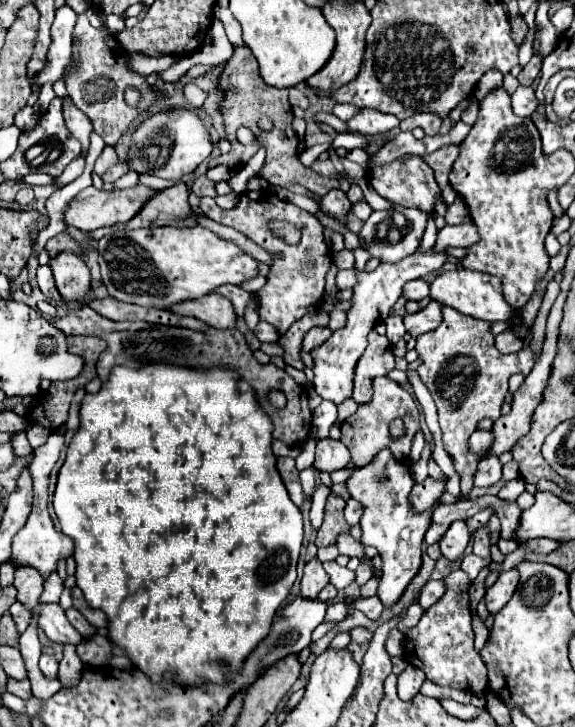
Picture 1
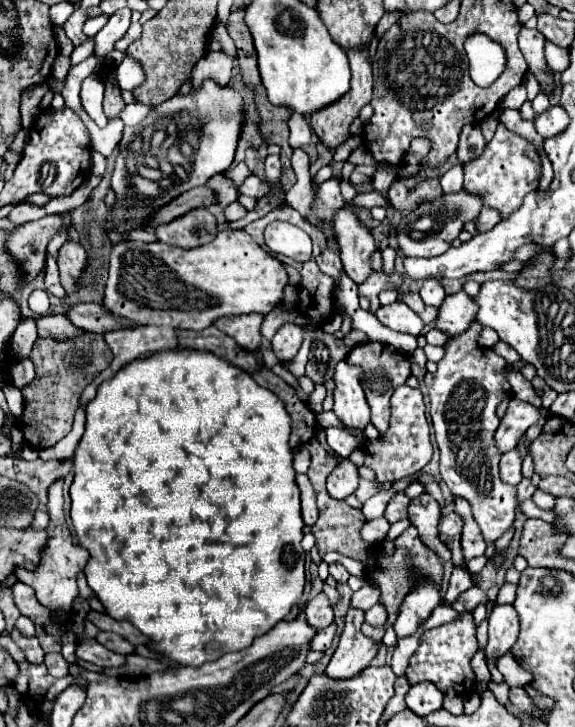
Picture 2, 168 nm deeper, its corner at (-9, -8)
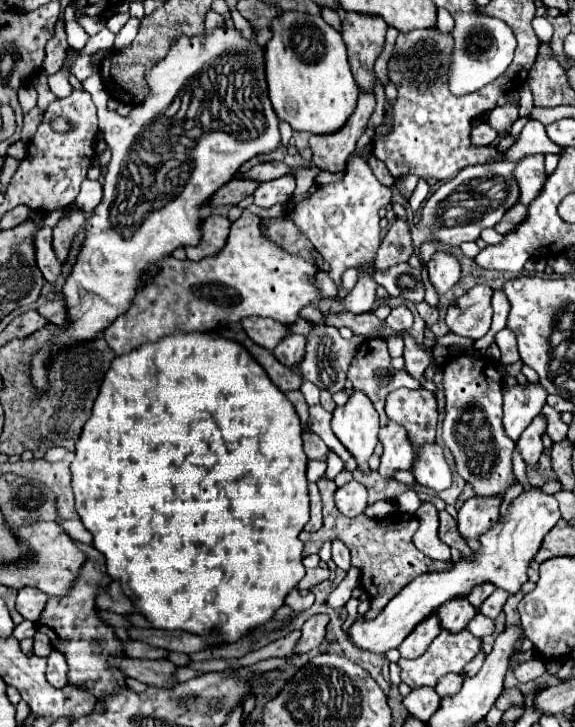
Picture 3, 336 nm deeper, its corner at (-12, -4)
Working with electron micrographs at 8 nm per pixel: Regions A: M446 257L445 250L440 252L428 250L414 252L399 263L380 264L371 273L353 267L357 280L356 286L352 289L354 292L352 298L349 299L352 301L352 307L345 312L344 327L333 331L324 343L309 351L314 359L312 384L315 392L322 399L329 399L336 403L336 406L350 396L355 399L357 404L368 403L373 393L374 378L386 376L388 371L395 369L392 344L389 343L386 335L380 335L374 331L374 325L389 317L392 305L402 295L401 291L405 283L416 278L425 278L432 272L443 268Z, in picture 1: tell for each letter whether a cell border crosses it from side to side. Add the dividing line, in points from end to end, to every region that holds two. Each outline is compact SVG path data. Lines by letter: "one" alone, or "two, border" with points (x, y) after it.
A: two, border (373, 329), (366, 337), (367, 344), (355, 362), (352, 371), (351, 395)

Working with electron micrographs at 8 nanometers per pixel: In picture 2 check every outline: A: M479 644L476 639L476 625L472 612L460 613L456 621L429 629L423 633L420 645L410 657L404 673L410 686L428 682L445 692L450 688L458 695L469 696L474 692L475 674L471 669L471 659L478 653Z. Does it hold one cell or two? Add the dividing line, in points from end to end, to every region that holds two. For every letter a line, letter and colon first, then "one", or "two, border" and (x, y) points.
A: one

